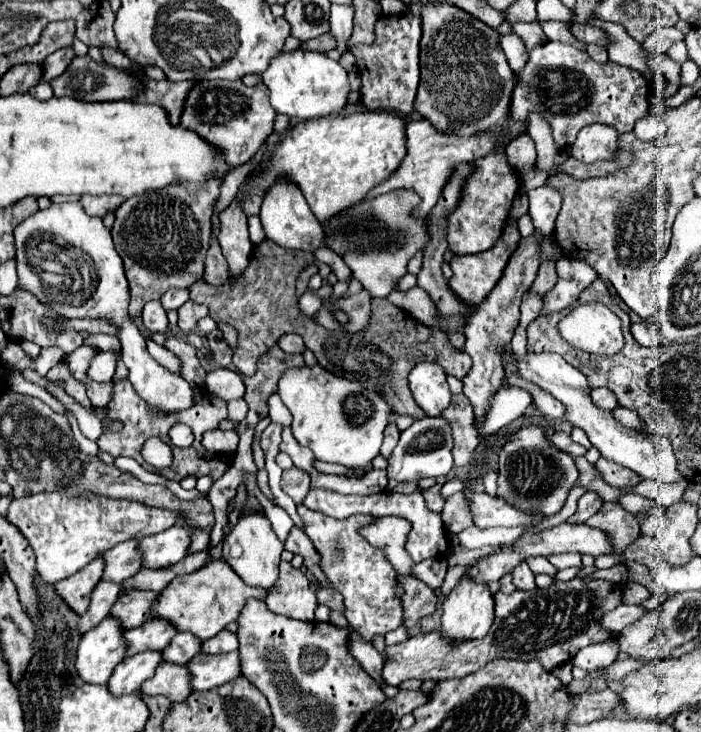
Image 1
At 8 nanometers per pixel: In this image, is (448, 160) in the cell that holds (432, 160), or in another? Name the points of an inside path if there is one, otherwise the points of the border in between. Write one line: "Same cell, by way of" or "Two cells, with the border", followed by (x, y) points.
Same cell, by way of (440, 162)

